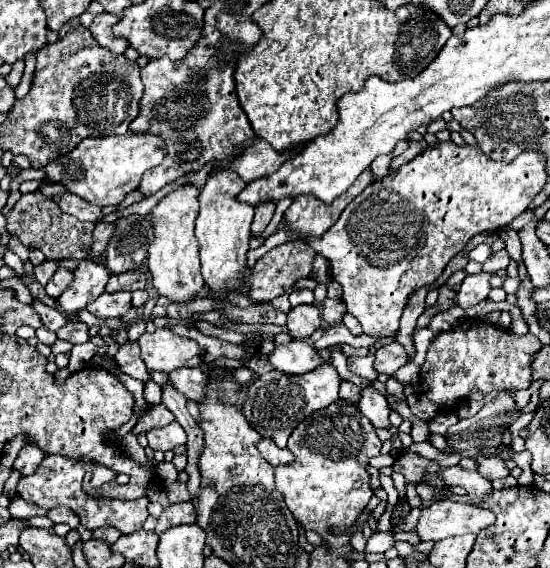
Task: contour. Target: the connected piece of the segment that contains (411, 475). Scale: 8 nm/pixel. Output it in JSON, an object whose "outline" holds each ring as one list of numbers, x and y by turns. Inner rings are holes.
{"outline":[[412,451,402,453,402,455,394,461,394,465,392,465,394,471,402,473,402,475,406,477,406,481,416,483,416,485,418,485,420,481,424,481,426,467,428,467,428,459,420,457,418,453,412,453]]}

